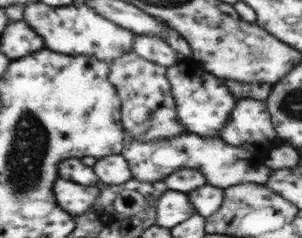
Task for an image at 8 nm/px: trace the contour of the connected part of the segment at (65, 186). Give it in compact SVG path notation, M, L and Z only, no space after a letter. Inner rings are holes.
M58 177L54 185L57 204L71 216L81 216L95 204L95 198L109 186L81 186Z

